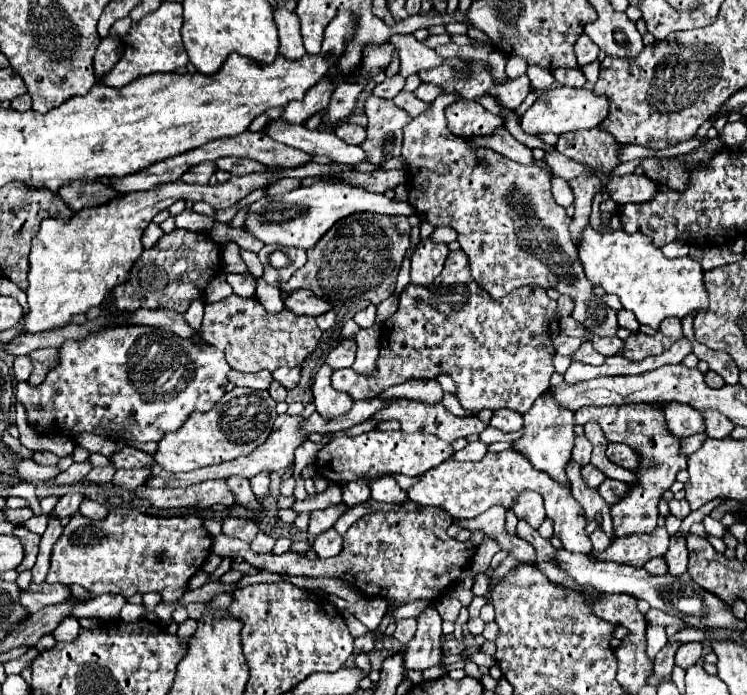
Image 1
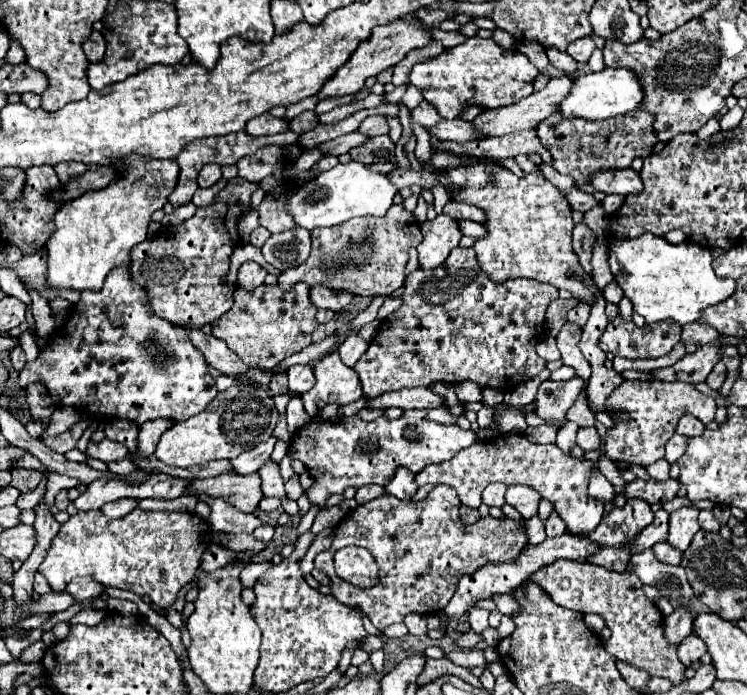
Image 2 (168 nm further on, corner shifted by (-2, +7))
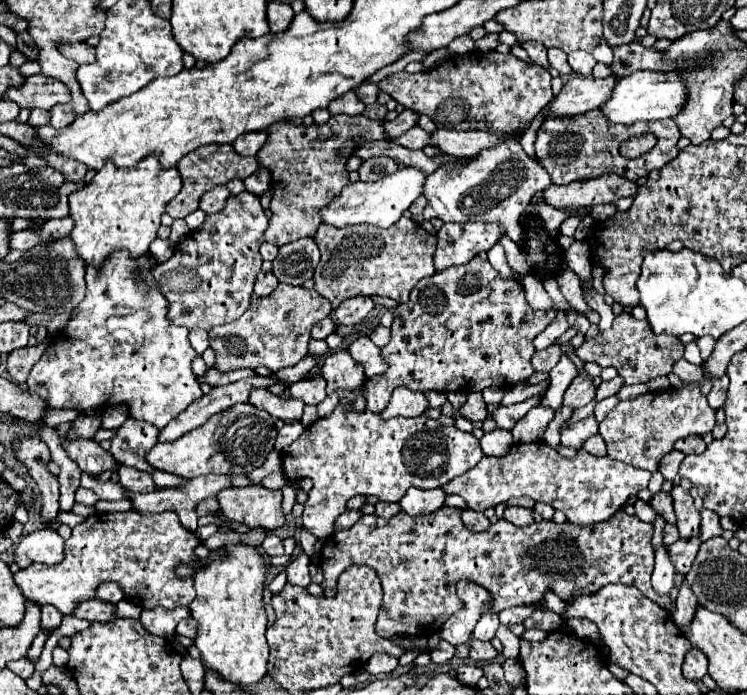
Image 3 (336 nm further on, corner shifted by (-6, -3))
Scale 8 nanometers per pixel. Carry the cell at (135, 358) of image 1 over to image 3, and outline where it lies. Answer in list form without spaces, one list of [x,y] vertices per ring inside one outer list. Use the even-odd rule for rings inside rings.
[[[114,254],[102,270],[86,270],[86,298],[74,308],[64,332],[52,340],[34,364],[26,380],[30,394],[40,396],[50,408],[72,408],[76,412],[94,412],[124,404],[134,420],[150,422],[158,430],[204,394],[198,376],[192,372],[192,360],[198,354],[188,340],[188,330],[174,326],[166,318],[166,298],[162,298],[158,284],[154,284],[150,266],[154,266],[150,254],[138,260],[130,258],[130,254]]]

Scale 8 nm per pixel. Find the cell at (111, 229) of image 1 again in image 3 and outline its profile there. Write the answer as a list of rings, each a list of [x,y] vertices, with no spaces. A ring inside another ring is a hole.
[[[154,156],[144,158],[134,168],[116,168],[112,162],[106,162],[90,184],[70,194],[70,218],[74,220],[70,238],[74,250],[86,266],[94,264],[96,268],[116,250],[128,250],[130,258],[144,256],[156,238],[166,204],[180,192],[180,186],[178,170],[162,168]]]

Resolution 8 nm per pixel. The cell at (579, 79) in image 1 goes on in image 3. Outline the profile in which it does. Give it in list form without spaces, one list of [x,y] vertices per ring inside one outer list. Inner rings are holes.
[[[550,48],[550,50],[548,50],[548,60],[550,60],[550,66],[560,72],[560,76],[572,74],[572,68],[570,68],[570,64],[568,64],[568,60],[566,60],[566,54],[564,54],[562,50]]]

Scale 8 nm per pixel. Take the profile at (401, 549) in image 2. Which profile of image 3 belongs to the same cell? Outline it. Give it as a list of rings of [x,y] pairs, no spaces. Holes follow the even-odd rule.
[[[442,506],[434,514],[418,518],[408,516],[406,512],[398,512],[390,520],[378,518],[376,514],[360,516],[360,520],[352,528],[334,532],[324,542],[320,554],[320,568],[324,570],[324,594],[336,596],[336,580],[340,572],[350,564],[368,564],[370,568],[374,568],[384,588],[384,598],[376,620],[376,634],[382,638],[430,638],[432,634],[436,634],[442,624],[462,608],[462,600],[456,596],[456,584],[460,580],[472,580],[490,590],[492,612],[522,604],[540,604],[548,588],[552,588],[564,600],[570,598],[570,594],[596,592],[598,588],[612,582],[636,586],[646,598],[660,602],[666,610],[672,604],[670,596],[658,596],[650,586],[650,576],[654,570],[654,550],[650,546],[650,540],[654,526],[642,522],[638,516],[628,516],[624,510],[620,510],[618,514],[614,514],[614,518],[600,522],[598,526],[574,526],[570,522],[554,524],[552,520],[542,520],[538,524],[534,522],[530,526],[514,526],[508,520],[498,520],[486,532],[470,532],[462,524],[460,512],[460,508]]]

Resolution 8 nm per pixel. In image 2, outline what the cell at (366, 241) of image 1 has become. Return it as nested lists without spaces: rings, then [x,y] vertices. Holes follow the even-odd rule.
[[[394,204],[386,216],[382,218],[352,218],[348,222],[338,224],[338,228],[316,228],[312,234],[312,252],[310,258],[298,266],[288,268],[280,274],[278,284],[282,288],[292,288],[296,282],[306,282],[308,286],[328,286],[332,290],[344,290],[356,296],[388,296],[404,284],[404,268],[408,264],[408,250],[422,242],[422,232],[416,216],[408,212],[402,204]]]

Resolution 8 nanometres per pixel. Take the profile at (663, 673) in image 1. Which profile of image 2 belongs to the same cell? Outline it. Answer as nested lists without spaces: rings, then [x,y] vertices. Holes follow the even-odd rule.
[[[682,606],[682,608],[676,608],[670,616],[666,616],[664,620],[664,634],[666,638],[672,642],[672,644],[680,644],[686,636],[692,634],[692,622],[694,622],[694,616],[692,612]]]

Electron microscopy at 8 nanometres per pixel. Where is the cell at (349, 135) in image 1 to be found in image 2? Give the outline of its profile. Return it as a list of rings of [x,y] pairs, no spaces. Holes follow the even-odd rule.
[[[368,116],[368,118],[360,124],[360,128],[358,128],[358,132],[366,134],[366,136],[388,134],[388,130],[390,130],[390,126],[388,126],[388,122],[386,122],[386,116]]]

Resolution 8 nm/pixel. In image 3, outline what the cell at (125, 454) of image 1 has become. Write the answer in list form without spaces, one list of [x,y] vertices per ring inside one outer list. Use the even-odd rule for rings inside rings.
[[[94,440],[66,442],[66,452],[70,454],[70,458],[74,458],[74,462],[80,466],[82,472],[88,472],[92,476],[118,468],[118,462],[114,460],[114,456],[102,450],[100,444]]]

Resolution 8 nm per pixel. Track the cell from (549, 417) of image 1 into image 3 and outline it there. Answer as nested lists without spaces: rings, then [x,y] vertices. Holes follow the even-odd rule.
[[[574,378],[572,384],[568,386],[566,394],[564,394],[564,402],[562,402],[562,406],[568,406],[568,408],[586,406],[588,402],[594,400],[594,394],[596,394],[596,386],[594,386],[592,380]]]

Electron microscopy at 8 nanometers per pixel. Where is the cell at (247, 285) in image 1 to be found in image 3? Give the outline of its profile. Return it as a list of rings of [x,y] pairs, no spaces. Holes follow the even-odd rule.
[[[260,272],[256,276],[256,282],[254,282],[254,294],[256,296],[268,296],[276,290],[276,286],[278,286],[278,280],[272,272]]]

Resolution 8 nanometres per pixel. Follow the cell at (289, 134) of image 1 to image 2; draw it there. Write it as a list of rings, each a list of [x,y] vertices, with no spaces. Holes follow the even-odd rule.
[[[268,112],[262,114],[262,116],[256,116],[254,120],[248,120],[246,124],[246,134],[250,136],[270,136],[270,134],[280,134],[280,132],[286,132],[288,130],[288,120],[280,120],[280,118],[274,118],[270,116]]]

